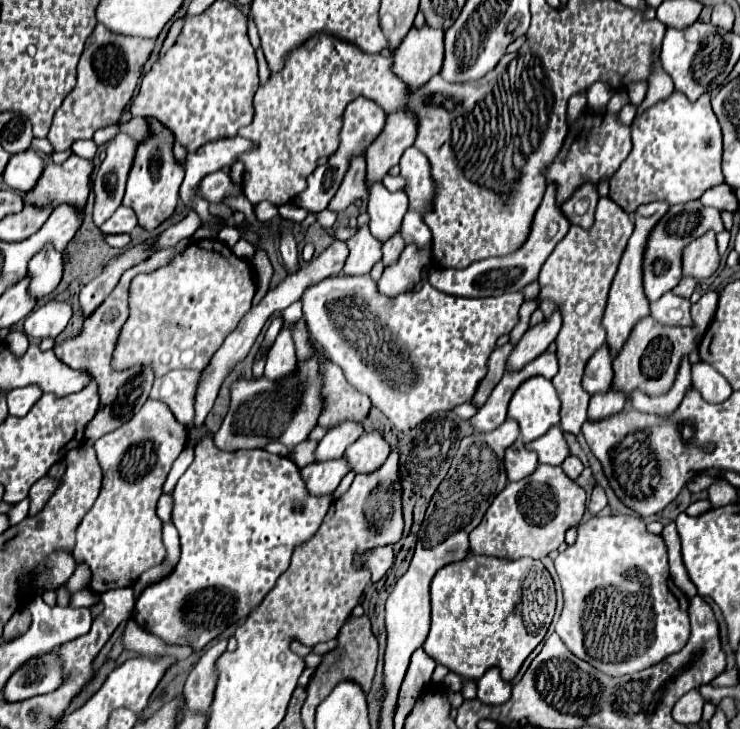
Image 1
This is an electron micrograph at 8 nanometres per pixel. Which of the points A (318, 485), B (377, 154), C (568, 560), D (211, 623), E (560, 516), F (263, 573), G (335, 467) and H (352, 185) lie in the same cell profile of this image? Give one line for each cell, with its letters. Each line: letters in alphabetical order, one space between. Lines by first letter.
A G
B
C
D F
E
H

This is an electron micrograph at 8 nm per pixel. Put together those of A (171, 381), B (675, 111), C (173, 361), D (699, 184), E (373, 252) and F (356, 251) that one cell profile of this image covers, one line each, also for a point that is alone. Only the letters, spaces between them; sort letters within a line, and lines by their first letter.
A
B D
C
E F

